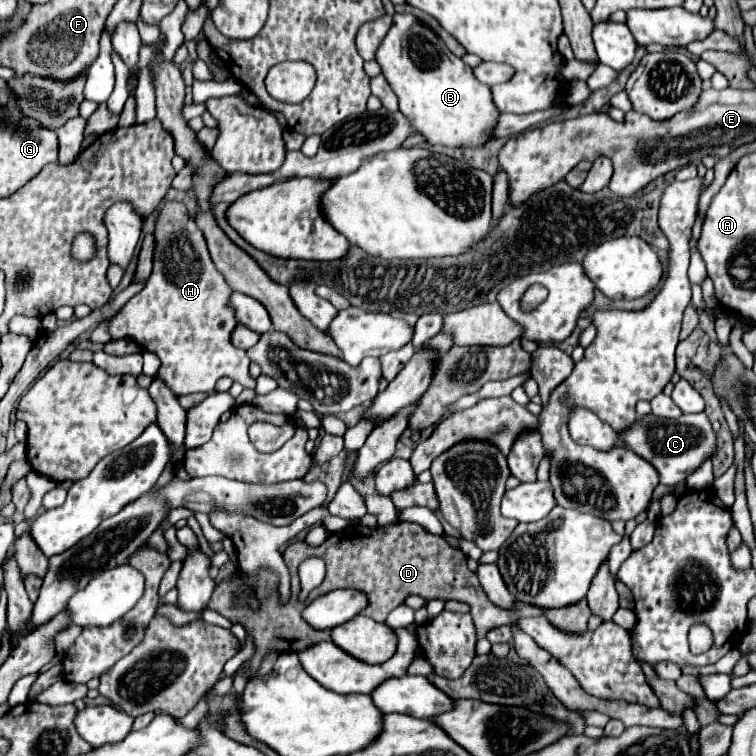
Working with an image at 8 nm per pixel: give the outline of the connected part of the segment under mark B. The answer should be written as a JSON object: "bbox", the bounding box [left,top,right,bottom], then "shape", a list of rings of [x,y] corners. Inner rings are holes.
{"bbox":[375,14,499,148],"shape":[[[413,14],[393,16],[393,26],[383,38],[381,46],[377,48],[375,60],[379,62],[383,76],[387,78],[389,86],[399,98],[399,110],[409,118],[411,124],[415,124],[415,128],[427,138],[429,144],[473,148],[489,140],[489,132],[495,126],[495,120],[499,114],[491,100],[489,86],[481,84],[473,76],[473,70],[461,58],[451,54],[449,48],[443,44],[443,40],[429,26],[419,22]]]}

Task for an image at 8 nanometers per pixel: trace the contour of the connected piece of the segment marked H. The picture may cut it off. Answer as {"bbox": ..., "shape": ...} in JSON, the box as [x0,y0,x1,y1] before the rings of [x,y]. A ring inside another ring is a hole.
{"bbox":[109,202,255,394],"shape":[[[163,202],[155,226],[155,262],[147,286],[133,296],[121,312],[109,320],[111,340],[133,338],[141,348],[159,356],[161,378],[175,394],[209,392],[223,376],[255,390],[249,374],[249,356],[231,344],[231,332],[239,324],[231,306],[231,286],[215,268],[203,232],[187,216],[181,202]]]}

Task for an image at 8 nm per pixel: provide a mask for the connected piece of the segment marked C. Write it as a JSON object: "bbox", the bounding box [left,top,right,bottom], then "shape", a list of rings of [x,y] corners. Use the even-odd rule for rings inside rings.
{"bbox":[623,412,717,486],"shape":[[[705,412],[701,414],[683,414],[677,420],[665,420],[655,414],[649,414],[637,420],[633,426],[623,430],[623,442],[627,448],[637,452],[641,458],[651,462],[661,478],[661,484],[675,486],[693,474],[707,458],[717,452],[717,434],[711,428],[711,422]]]}

